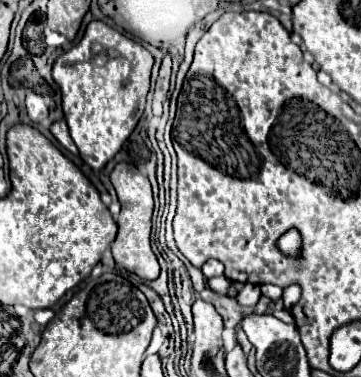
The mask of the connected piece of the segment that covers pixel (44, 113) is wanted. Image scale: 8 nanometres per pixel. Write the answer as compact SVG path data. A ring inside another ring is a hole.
M28 91L28 95L26 95L26 109L28 109L28 117L34 123L42 123L48 119L48 107L46 107L43 97L34 91Z

